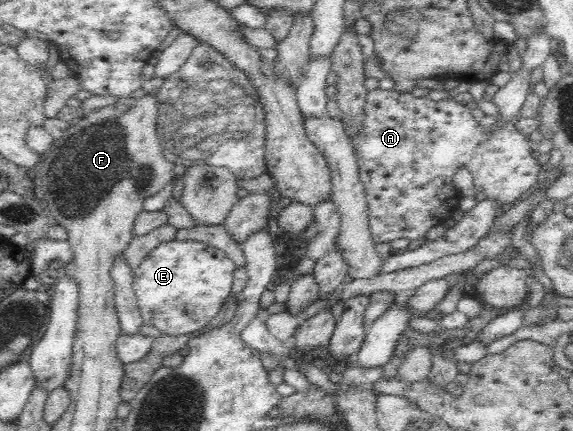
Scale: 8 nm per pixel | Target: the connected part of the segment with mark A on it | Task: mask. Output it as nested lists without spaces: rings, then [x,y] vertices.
[[[379,87],[374,91],[368,92],[365,101],[364,113],[366,113],[366,119],[364,119],[364,129],[360,133],[360,137],[354,141],[353,148],[355,149],[355,154],[357,157],[357,162],[359,165],[359,174],[361,182],[363,183],[367,202],[369,205],[369,226],[372,232],[373,240],[376,243],[390,243],[394,239],[409,239],[410,241],[416,241],[420,237],[424,237],[428,233],[429,229],[432,229],[434,225],[438,225],[447,218],[450,218],[452,214],[459,209],[459,201],[463,196],[460,190],[456,189],[453,182],[454,171],[458,167],[467,167],[470,173],[473,175],[473,186],[477,191],[483,191],[486,198],[496,202],[496,208],[503,212],[508,207],[513,206],[520,198],[528,196],[528,193],[538,185],[541,181],[541,177],[544,171],[541,169],[541,165],[536,161],[536,152],[533,151],[533,146],[527,139],[527,135],[520,133],[515,127],[515,124],[508,124],[504,128],[499,129],[499,131],[490,132],[490,134],[485,134],[485,130],[481,130],[477,119],[474,119],[471,115],[471,110],[460,103],[452,100],[440,100],[433,101],[428,96],[424,97],[414,97],[410,92],[399,93],[396,90],[388,91],[381,90]]]

